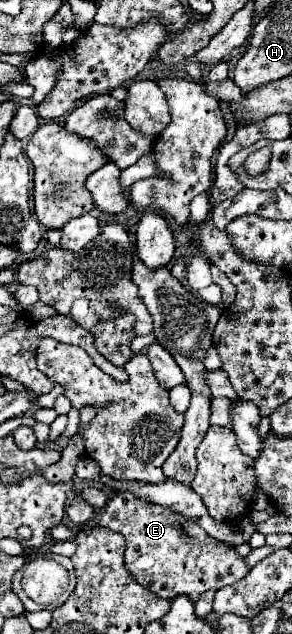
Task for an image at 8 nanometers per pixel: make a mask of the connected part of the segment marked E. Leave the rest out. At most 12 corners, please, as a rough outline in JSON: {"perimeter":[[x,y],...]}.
{"perimeter":[[130,492],[100,526],[126,538],[126,568],[166,600],[250,570],[192,518]]}

